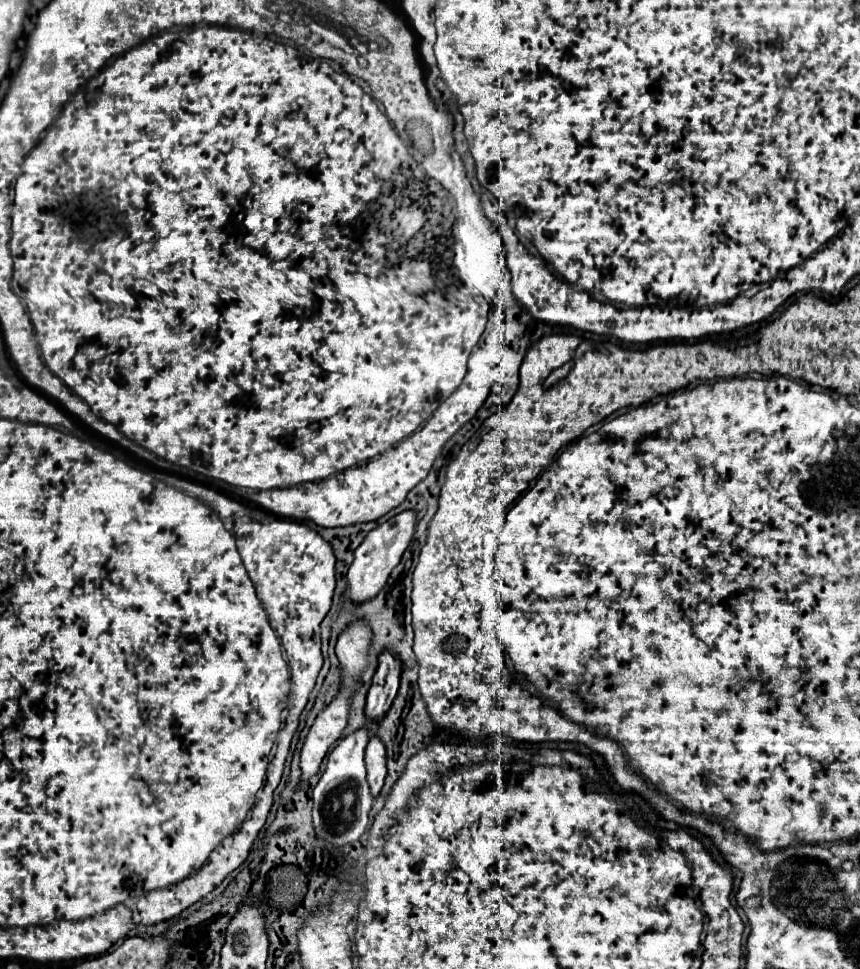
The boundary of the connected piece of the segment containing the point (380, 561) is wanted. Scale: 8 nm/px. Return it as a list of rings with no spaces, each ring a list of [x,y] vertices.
[[[405,510],[389,520],[385,520],[383,524],[377,524],[367,536],[365,540],[359,544],[359,548],[355,550],[355,560],[349,568],[349,596],[355,602],[365,602],[369,598],[373,598],[387,582],[391,570],[399,564],[403,552],[407,550],[413,532],[415,532],[415,524],[417,524],[417,514],[413,510]]]

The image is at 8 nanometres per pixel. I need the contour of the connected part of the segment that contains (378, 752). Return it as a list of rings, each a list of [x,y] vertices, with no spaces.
[[[373,736],[367,744],[365,750],[365,766],[367,766],[367,782],[371,788],[371,794],[377,798],[377,794],[383,788],[383,780],[387,776],[387,768],[385,768],[385,746],[383,742]]]

